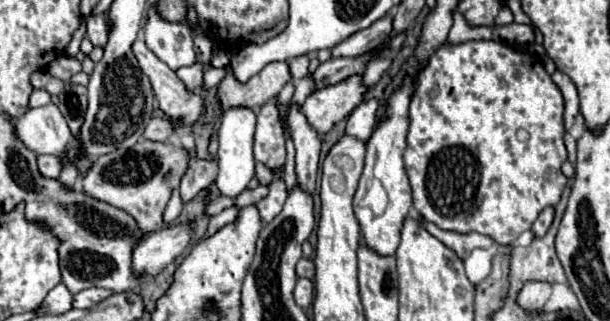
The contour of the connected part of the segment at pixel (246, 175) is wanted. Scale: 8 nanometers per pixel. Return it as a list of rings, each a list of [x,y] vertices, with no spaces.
[[[231,108],[223,114],[221,128],[219,128],[219,152],[217,152],[219,172],[215,184],[225,196],[231,198],[239,196],[247,188],[249,180],[253,178],[253,166],[255,166],[253,132],[255,132],[255,114],[251,108]]]

